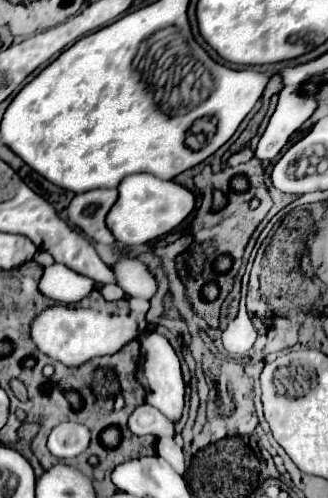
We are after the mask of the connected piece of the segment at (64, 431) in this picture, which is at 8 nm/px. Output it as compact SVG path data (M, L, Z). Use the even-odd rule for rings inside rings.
M61 423L57 429L51 431L49 439L47 439L47 449L51 451L51 455L59 457L59 459L71 459L77 457L79 453L83 453L89 445L89 429L85 425L79 423ZM57 437L63 439L61 445L57 445Z

